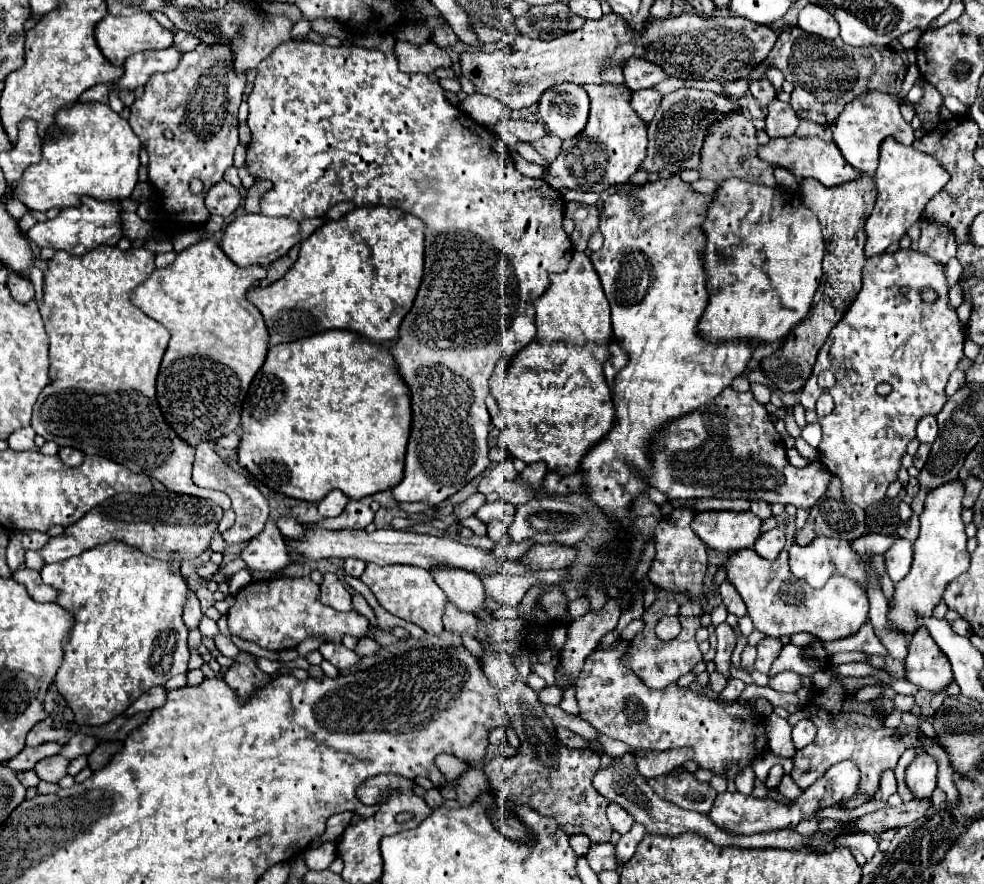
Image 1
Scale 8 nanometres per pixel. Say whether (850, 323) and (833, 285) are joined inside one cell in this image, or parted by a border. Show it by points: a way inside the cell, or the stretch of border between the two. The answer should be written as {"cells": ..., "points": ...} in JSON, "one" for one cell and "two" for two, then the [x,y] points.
{"cells":"two","points":[[828,339],[830,331],[844,317],[850,305],[854,302],[856,295],[860,292],[862,281]]}

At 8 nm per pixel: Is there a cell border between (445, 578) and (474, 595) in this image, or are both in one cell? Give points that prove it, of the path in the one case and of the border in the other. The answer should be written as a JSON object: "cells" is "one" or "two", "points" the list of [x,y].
{"cells":"one","points":[[454,593]]}

